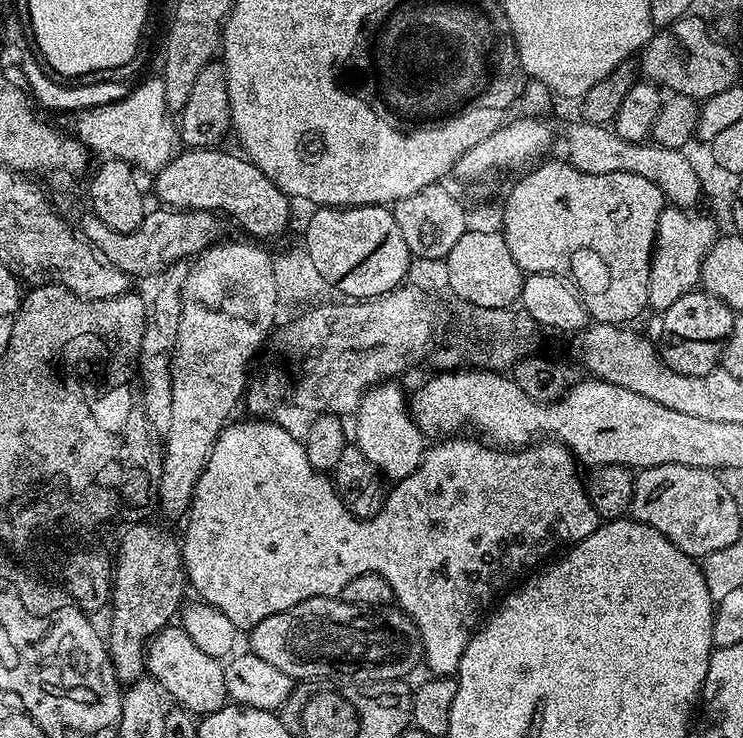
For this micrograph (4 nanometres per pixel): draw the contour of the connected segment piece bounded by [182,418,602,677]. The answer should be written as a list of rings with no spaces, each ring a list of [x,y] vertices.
[[[272,418],[247,419],[240,420],[237,424],[235,422],[225,424],[218,434],[208,455],[204,473],[196,483],[196,489],[192,495],[192,506],[186,513],[188,525],[184,528],[184,536],[182,535],[184,570],[191,591],[193,588],[200,595],[197,597],[203,603],[212,605],[222,614],[226,614],[226,617],[230,618],[230,622],[239,630],[250,630],[255,624],[262,622],[262,618],[270,618],[270,614],[290,610],[290,606],[298,606],[298,602],[302,602],[306,598],[339,597],[346,582],[350,582],[362,574],[373,572],[386,578],[386,582],[390,582],[393,601],[398,605],[400,611],[406,613],[414,622],[420,635],[422,660],[425,665],[428,663],[429,673],[433,677],[451,677],[459,672],[462,654],[468,643],[472,641],[473,632],[485,619],[489,609],[497,603],[498,597],[507,593],[521,578],[527,577],[533,570],[539,569],[545,562],[551,561],[557,554],[563,553],[574,544],[582,543],[587,536],[594,534],[594,530],[599,528],[602,523],[599,514],[596,513],[590,502],[585,481],[581,477],[580,480],[576,477],[577,461],[563,444],[536,442],[531,446],[505,450],[499,446],[489,446],[479,439],[476,439],[477,441],[467,440],[467,435],[464,434],[457,434],[433,443],[436,445],[433,448],[431,445],[425,451],[424,457],[420,459],[420,465],[409,476],[395,481],[391,485],[392,488],[387,489],[384,505],[380,507],[379,514],[371,516],[368,520],[357,520],[350,514],[350,510],[346,510],[342,498],[336,492],[335,483],[325,473],[310,466],[310,458],[306,458],[306,450],[297,437],[295,440],[282,425],[275,424]]]

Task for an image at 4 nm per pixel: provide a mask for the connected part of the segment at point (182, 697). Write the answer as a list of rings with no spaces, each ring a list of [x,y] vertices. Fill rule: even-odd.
[[[169,626],[148,641],[146,672],[177,705],[197,718],[209,716],[229,703],[224,664],[198,650],[180,626]]]

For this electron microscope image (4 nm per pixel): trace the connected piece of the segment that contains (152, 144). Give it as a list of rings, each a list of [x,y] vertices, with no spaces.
[[[163,79],[137,83],[122,99],[81,111],[78,117],[80,121],[74,132],[88,149],[93,153],[101,152],[104,158],[124,160],[139,171],[141,168],[149,174],[161,172],[178,151],[178,128],[164,97]]]

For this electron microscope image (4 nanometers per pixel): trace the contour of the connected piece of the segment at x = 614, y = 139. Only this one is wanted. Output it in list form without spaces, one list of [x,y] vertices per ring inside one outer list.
[[[576,122],[568,132],[566,136],[566,153],[564,153],[565,159],[574,166],[575,169],[582,170],[583,173],[588,174],[604,174],[615,171],[616,164],[614,164],[614,156],[624,156],[623,164],[625,167],[633,168],[644,178],[650,179],[655,185],[658,185],[665,196],[665,199],[675,207],[691,209],[695,207],[695,204],[702,198],[702,189],[700,184],[700,176],[695,166],[695,163],[685,155],[686,152],[683,149],[662,147],[660,145],[654,145],[650,142],[642,144],[628,143],[622,138],[618,138],[616,132],[605,125],[600,124],[588,124],[583,122]]]

